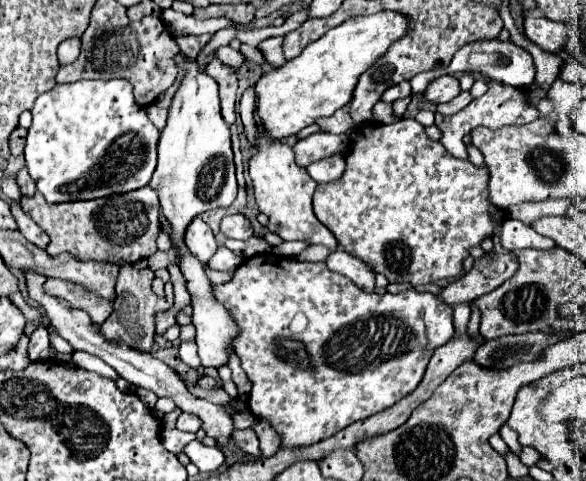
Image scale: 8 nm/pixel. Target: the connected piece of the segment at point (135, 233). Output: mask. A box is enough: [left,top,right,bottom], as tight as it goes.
[21,186,161,264]

